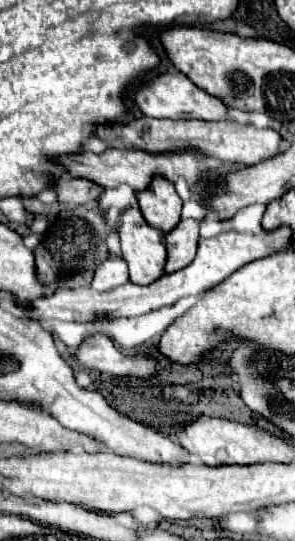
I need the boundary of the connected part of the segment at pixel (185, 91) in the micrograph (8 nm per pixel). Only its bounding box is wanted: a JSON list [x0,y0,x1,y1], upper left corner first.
[129,73,227,121]

